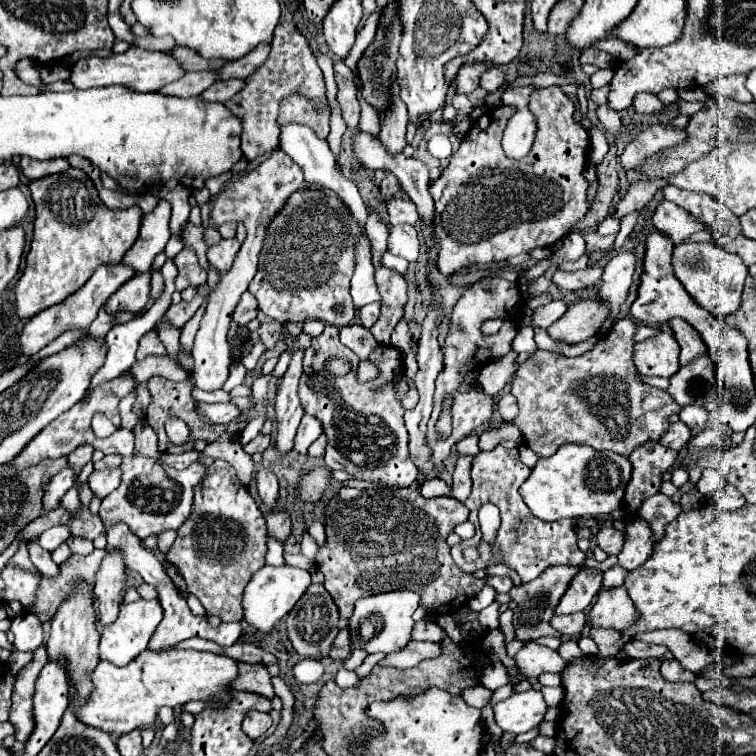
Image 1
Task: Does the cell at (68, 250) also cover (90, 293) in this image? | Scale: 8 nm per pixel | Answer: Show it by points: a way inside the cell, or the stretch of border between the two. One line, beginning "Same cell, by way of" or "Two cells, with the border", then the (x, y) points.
Two cells, with the border (52, 306), (60, 304), (71, 294), (77, 292), (81, 286), (84, 286), (89, 281), (89, 278), (93, 276), (99, 266), (119, 263)

